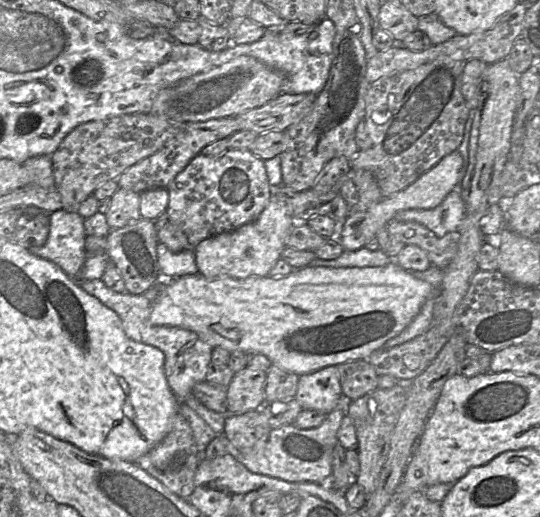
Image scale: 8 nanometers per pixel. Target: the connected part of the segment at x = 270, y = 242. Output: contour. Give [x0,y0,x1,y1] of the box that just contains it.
[194,194,295,279]

